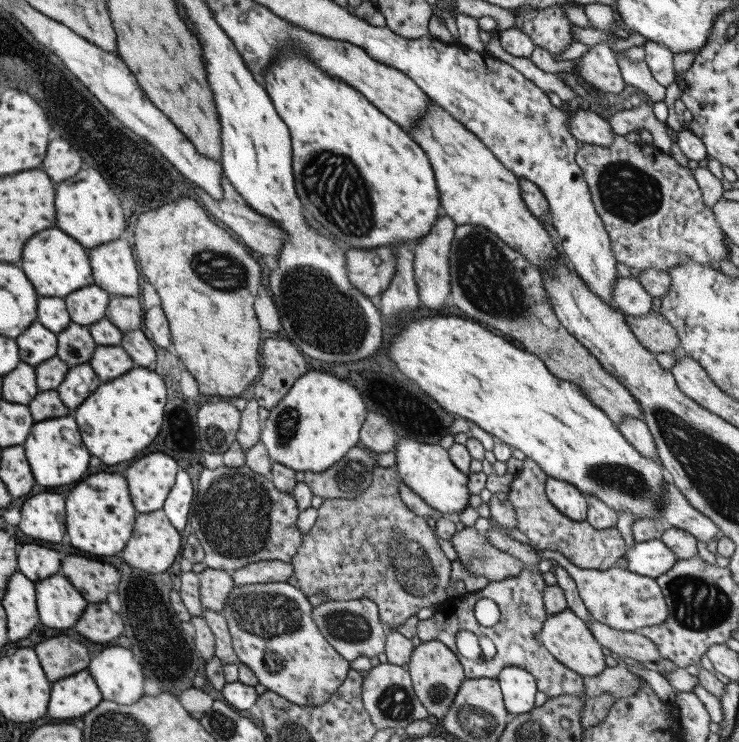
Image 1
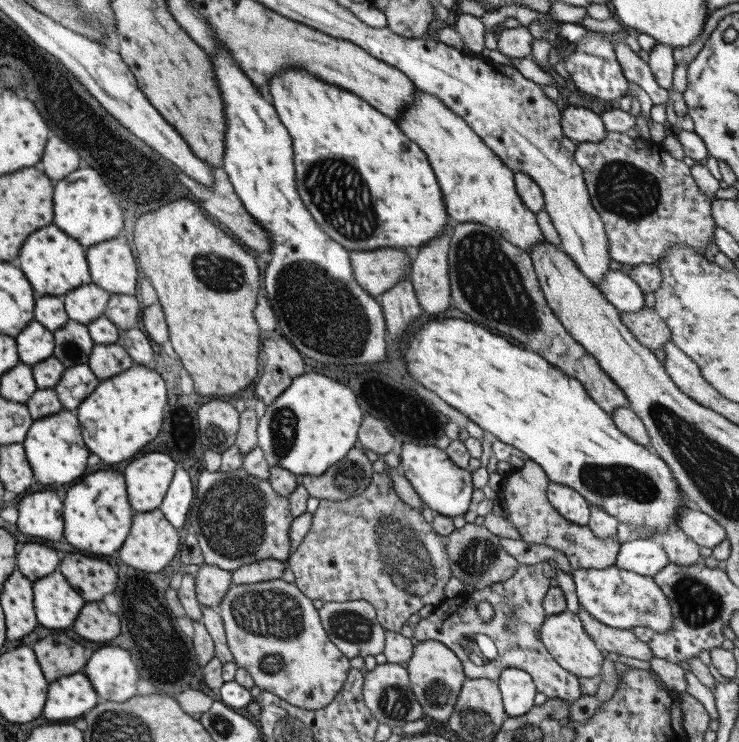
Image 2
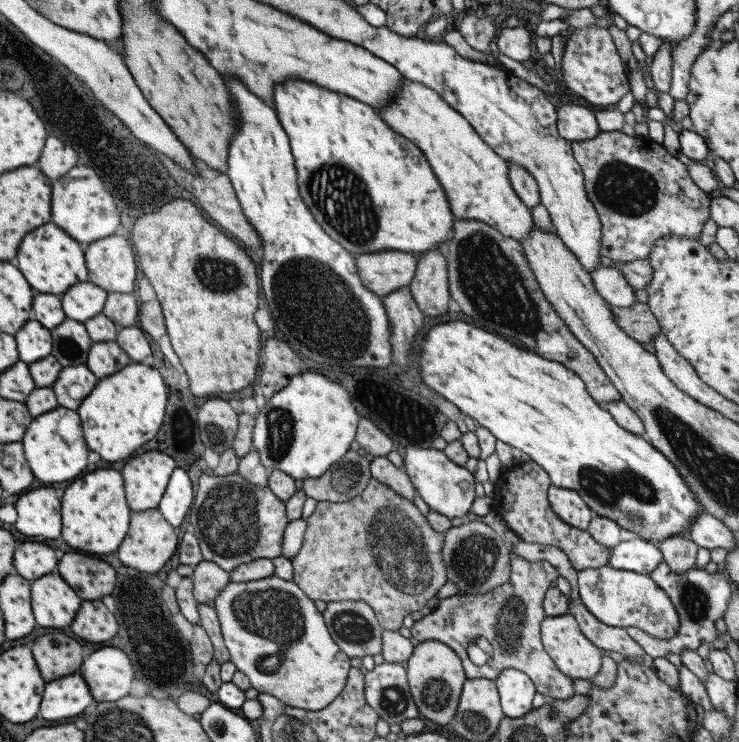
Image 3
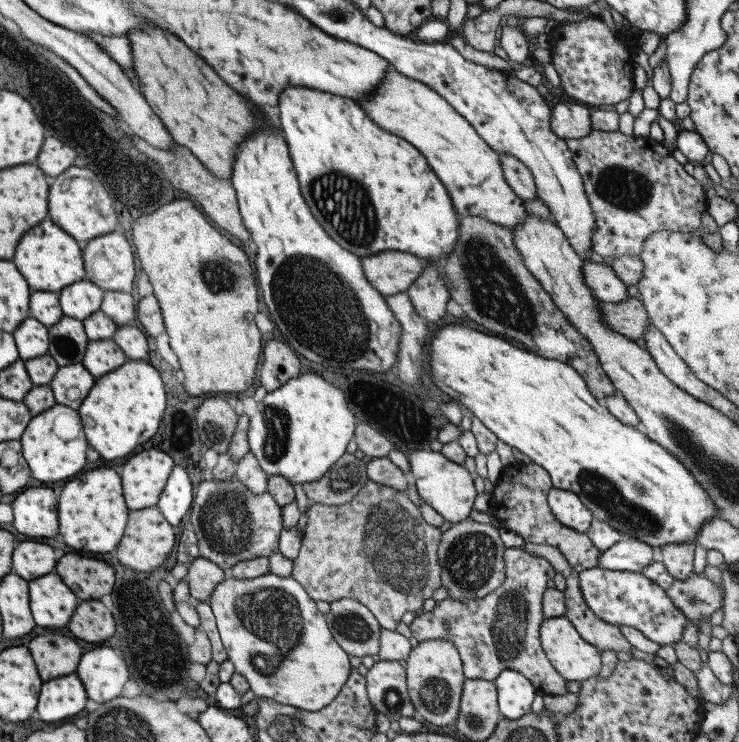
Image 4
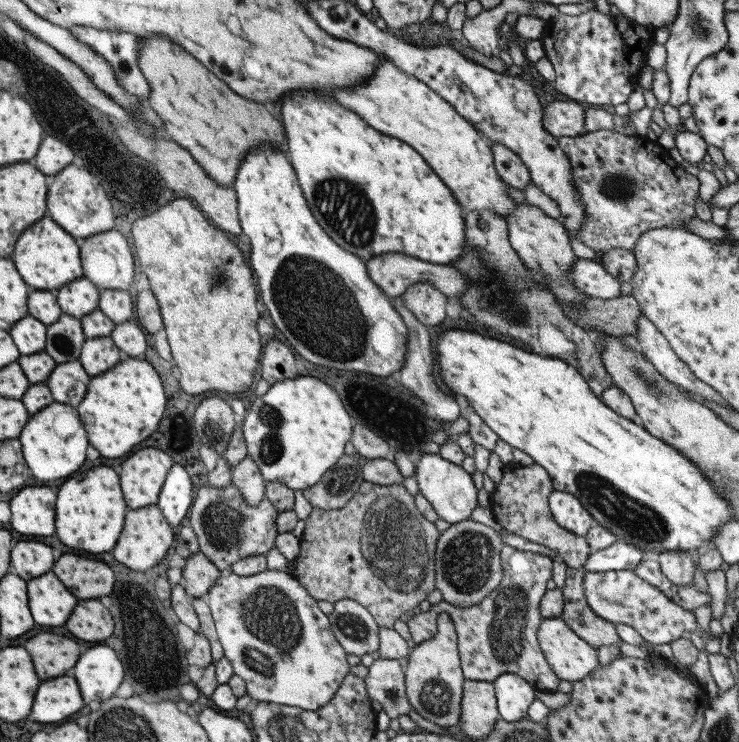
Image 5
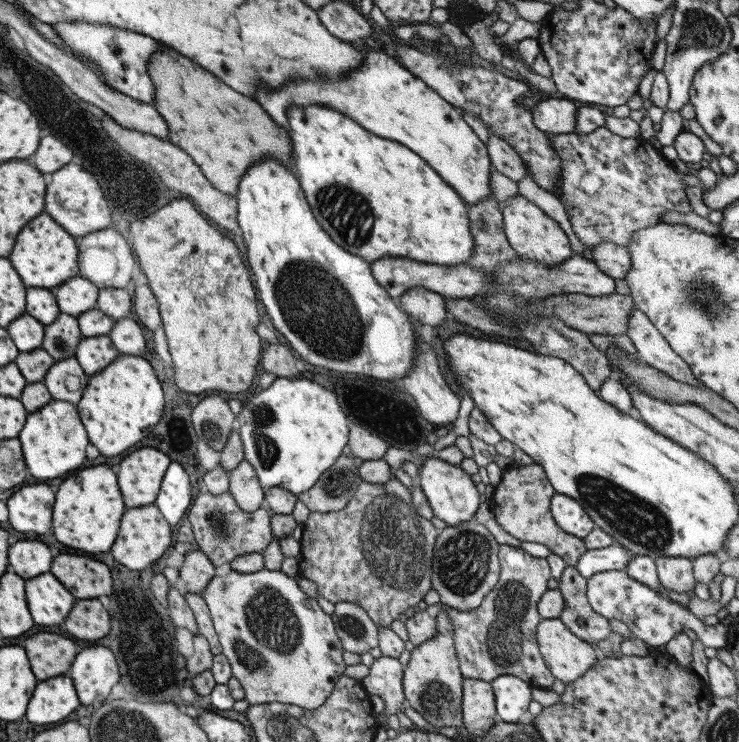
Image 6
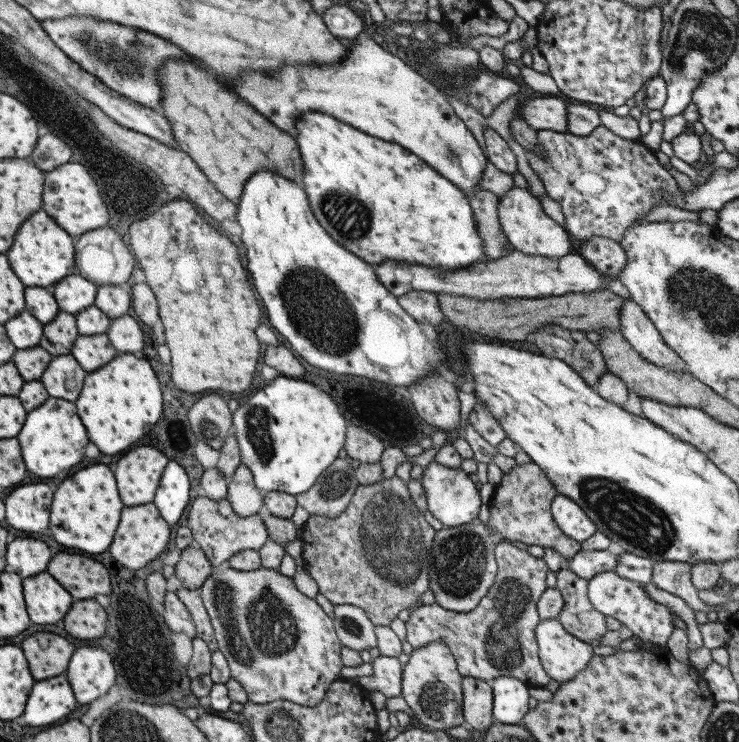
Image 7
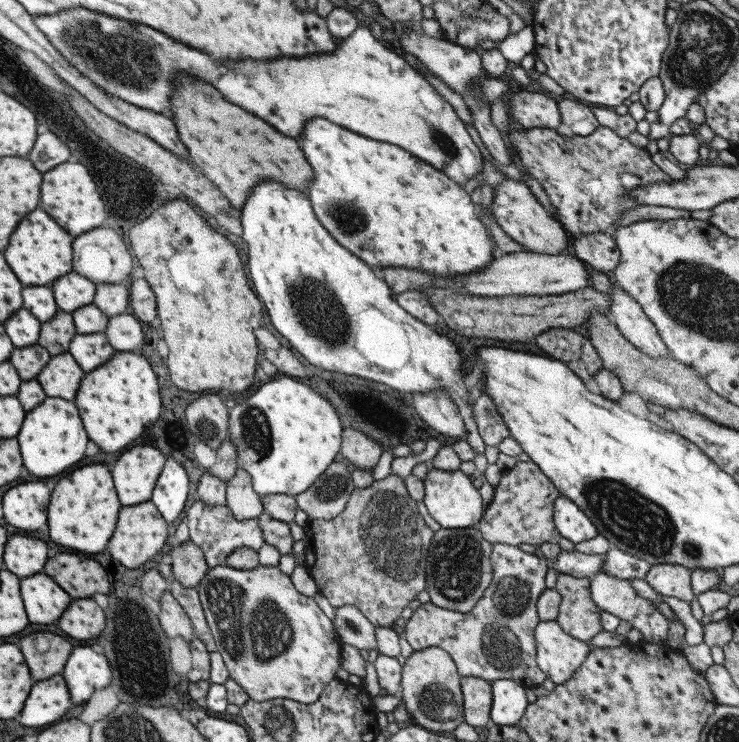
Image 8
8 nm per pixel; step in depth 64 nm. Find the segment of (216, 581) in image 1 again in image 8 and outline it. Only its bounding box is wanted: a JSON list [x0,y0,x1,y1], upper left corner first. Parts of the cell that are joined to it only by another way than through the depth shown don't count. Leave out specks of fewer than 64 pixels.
[169,540,209,588]

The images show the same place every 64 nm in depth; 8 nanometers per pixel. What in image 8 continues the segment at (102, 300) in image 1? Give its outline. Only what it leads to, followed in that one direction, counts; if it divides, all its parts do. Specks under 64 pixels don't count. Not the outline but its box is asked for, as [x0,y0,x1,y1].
[50,271,96,311]

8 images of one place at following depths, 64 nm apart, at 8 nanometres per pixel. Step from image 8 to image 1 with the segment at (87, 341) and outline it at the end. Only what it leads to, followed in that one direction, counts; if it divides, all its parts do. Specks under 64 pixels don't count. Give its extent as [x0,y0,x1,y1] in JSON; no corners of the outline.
[90,344,134,380]

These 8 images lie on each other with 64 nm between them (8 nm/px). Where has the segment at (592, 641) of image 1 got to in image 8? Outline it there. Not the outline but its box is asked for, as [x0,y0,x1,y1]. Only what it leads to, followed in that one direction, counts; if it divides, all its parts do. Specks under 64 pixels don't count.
[535,620,590,685]

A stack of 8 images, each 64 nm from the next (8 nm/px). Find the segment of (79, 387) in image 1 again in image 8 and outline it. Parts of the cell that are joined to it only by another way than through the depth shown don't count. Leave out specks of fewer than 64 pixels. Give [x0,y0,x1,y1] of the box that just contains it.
[37,351,82,400]

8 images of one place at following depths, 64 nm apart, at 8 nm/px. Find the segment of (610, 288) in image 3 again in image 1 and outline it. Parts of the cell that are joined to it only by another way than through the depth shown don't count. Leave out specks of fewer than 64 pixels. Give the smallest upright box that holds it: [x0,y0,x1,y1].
[612,276,653,316]

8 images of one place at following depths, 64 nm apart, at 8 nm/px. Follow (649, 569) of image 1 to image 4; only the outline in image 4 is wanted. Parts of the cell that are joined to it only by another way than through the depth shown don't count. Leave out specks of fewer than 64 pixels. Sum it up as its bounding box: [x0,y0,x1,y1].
[598,538,654,572]

